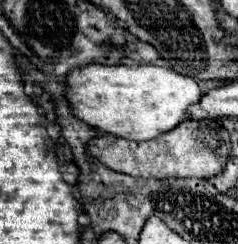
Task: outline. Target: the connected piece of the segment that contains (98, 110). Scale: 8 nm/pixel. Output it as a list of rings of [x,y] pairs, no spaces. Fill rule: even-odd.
[[[89,64],[67,76],[67,98],[73,114],[89,126],[127,140],[153,140],[171,132],[189,118],[189,106],[201,100],[203,92],[195,78],[183,76],[173,68],[141,66],[101,66]]]

